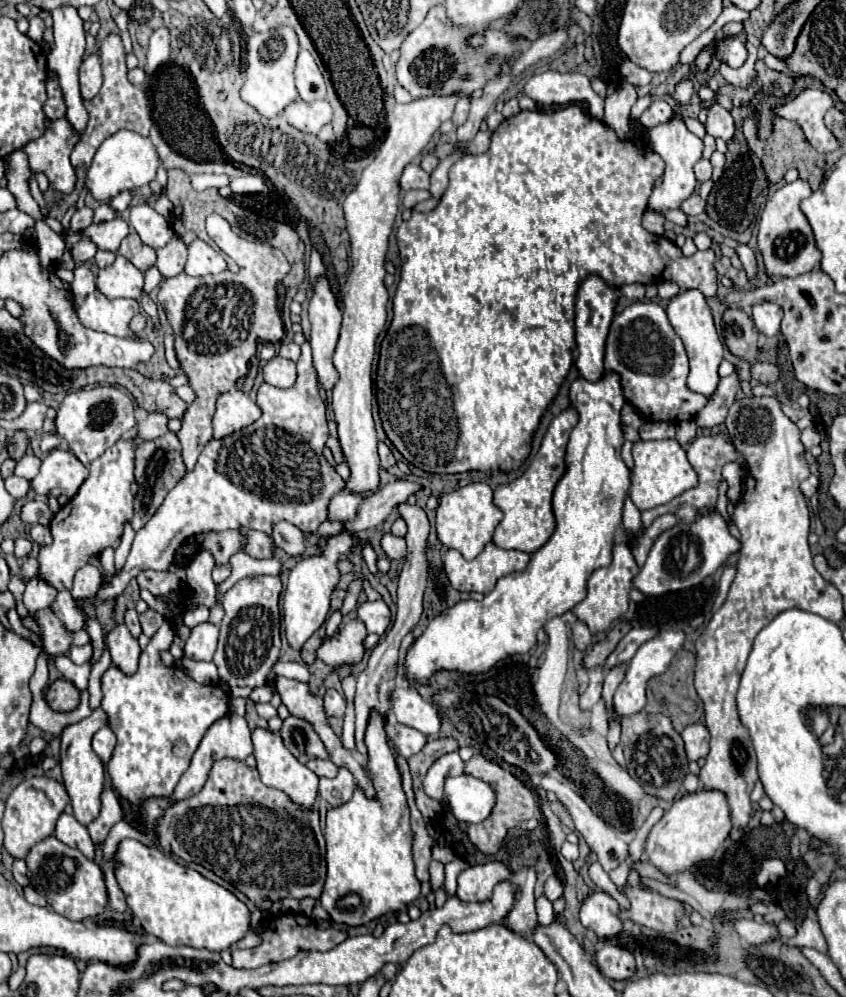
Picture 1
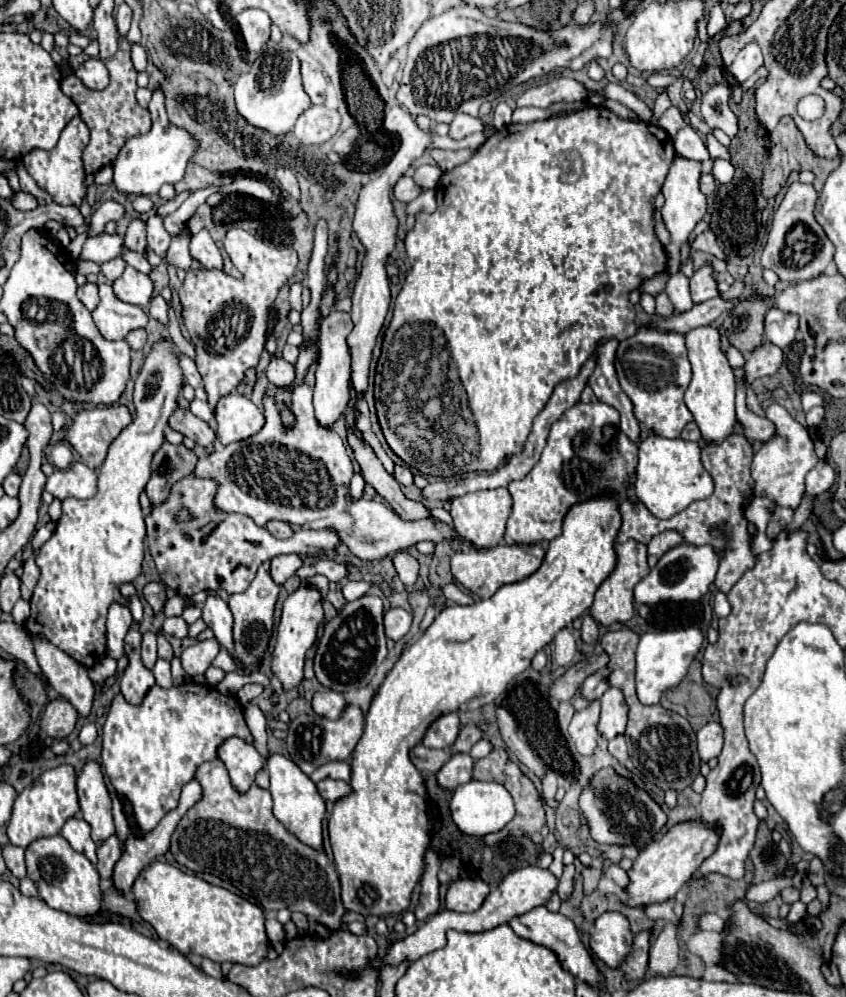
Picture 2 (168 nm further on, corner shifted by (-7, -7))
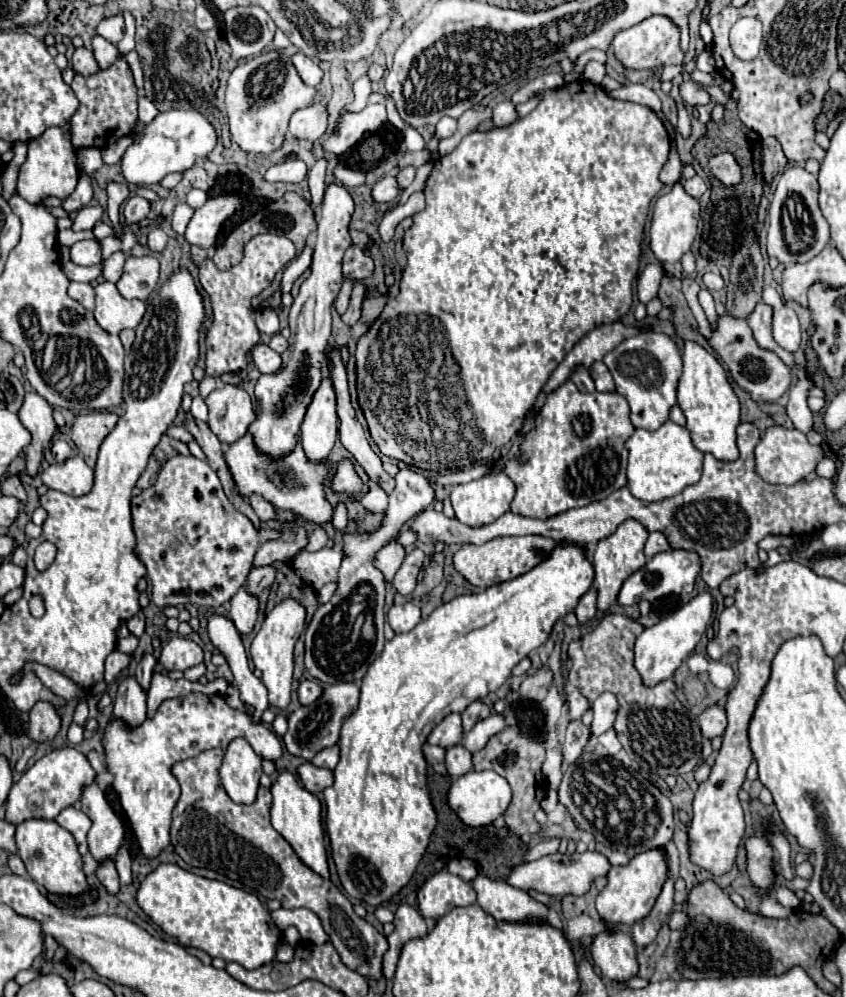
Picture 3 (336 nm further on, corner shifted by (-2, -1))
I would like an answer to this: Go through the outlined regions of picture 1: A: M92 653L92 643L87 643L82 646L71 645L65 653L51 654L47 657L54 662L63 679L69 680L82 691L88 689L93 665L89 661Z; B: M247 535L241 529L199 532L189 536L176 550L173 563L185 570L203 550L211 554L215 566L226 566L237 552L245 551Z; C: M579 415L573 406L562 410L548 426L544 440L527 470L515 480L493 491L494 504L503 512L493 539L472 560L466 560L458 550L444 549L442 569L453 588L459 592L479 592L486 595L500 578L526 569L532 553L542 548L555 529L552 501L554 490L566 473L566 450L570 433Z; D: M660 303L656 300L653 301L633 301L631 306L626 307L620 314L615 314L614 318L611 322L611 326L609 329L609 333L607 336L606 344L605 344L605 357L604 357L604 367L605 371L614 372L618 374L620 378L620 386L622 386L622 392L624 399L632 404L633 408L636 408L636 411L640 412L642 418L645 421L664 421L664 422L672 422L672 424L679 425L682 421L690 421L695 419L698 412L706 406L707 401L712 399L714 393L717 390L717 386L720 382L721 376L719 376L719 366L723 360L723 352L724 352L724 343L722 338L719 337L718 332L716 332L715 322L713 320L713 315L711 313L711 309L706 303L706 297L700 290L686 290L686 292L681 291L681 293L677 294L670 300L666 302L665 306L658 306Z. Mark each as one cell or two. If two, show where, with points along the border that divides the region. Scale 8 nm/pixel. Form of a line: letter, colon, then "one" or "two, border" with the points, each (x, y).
A: two, border (66, 652), (77, 664), (89, 661)
B: one
C: two, border (491, 542), (493, 541), (499, 547), (520, 549), (531, 554)
D: two, border (665, 305), (669, 323), (687, 355), (686, 385), (707, 400)

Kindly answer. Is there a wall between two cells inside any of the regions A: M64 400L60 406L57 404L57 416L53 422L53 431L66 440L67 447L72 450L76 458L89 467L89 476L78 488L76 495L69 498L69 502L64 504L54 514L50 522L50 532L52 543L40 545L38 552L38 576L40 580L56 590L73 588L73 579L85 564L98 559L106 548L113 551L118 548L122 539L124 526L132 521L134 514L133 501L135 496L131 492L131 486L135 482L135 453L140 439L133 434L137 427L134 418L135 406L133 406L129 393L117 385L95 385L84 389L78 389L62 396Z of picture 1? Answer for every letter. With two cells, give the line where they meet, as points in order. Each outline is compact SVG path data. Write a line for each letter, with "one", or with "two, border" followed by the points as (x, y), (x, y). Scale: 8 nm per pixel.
A: two, border (132, 433), (127, 433), (120, 437), (89, 466)

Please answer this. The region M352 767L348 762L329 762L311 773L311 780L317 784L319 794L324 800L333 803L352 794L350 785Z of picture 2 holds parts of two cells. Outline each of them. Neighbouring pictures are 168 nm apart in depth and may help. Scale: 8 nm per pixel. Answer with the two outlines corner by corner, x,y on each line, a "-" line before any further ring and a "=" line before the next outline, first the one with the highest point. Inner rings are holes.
329,762
321,765
311,773
311,780
317,784
318,781
340,781
350,782
352,767
348,762
=
318,781
317,789
324,800
332,801
333,803
352,794
352,787
350,782
340,781

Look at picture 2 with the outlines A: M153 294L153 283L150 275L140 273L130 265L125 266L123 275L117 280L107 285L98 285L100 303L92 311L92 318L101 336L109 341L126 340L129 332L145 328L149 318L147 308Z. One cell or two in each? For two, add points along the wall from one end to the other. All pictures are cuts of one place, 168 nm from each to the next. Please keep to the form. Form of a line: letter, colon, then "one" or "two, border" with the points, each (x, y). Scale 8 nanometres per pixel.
A: two, border (111, 283), (112, 291), (121, 300), (146, 309)

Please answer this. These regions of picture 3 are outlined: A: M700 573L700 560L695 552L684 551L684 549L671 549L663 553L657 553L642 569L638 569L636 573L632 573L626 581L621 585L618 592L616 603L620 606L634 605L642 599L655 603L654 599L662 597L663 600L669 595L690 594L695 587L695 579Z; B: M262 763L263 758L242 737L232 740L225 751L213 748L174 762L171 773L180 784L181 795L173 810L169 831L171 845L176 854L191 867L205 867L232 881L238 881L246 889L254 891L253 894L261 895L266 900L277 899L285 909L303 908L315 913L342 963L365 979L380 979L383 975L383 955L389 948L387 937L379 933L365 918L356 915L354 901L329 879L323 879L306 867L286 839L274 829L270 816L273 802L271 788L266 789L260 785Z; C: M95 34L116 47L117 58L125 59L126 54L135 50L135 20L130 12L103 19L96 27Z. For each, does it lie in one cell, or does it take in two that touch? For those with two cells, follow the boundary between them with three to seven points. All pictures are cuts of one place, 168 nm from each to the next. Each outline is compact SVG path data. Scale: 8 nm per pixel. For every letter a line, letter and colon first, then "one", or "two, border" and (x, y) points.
A: one
B: two, border (224, 751), (218, 769), (219, 781), (236, 803), (252, 802), (261, 786)
C: two, border (123, 14), (123, 35), (114, 45)

